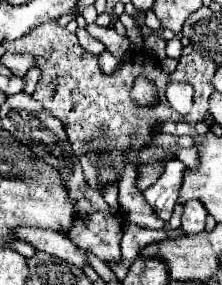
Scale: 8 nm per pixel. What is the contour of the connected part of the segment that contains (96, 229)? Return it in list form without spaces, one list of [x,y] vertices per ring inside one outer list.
[[[87,200],[77,202],[77,212],[87,216],[85,220],[77,220],[69,230],[69,238],[93,252],[103,262],[121,262],[121,234],[123,234],[123,218],[115,218],[115,212],[95,212]]]

